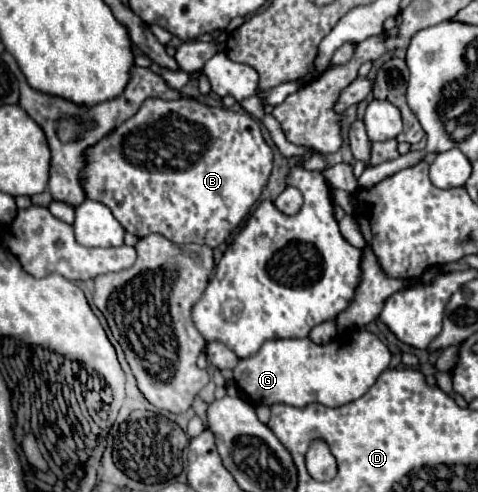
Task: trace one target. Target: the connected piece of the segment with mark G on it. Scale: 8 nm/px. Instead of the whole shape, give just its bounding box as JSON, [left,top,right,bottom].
[235,330,389,406]

